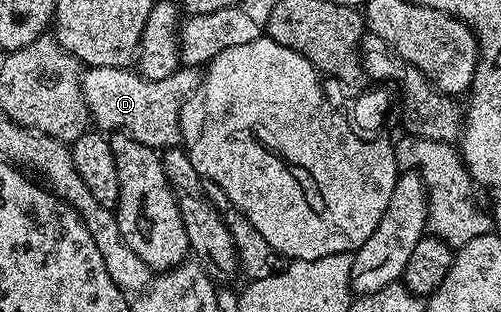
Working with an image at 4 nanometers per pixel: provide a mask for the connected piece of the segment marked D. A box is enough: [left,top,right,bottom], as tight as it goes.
[82,68,199,151]

